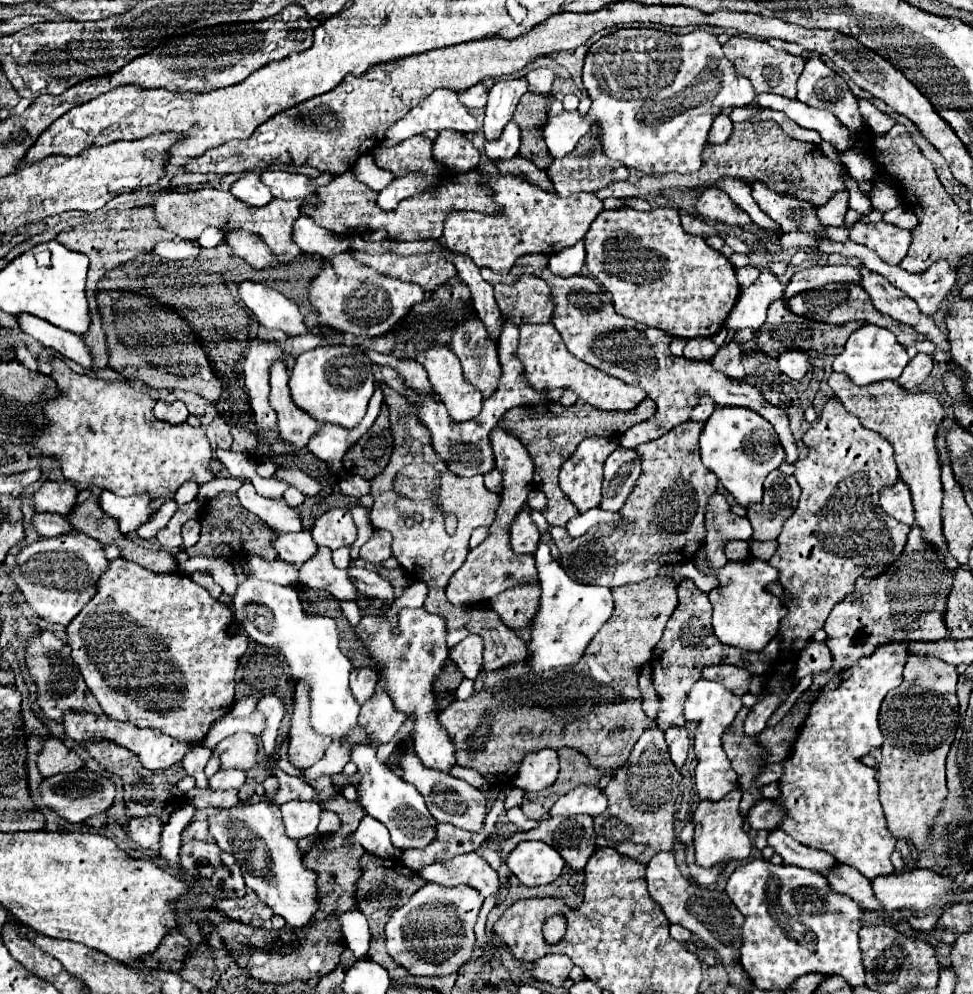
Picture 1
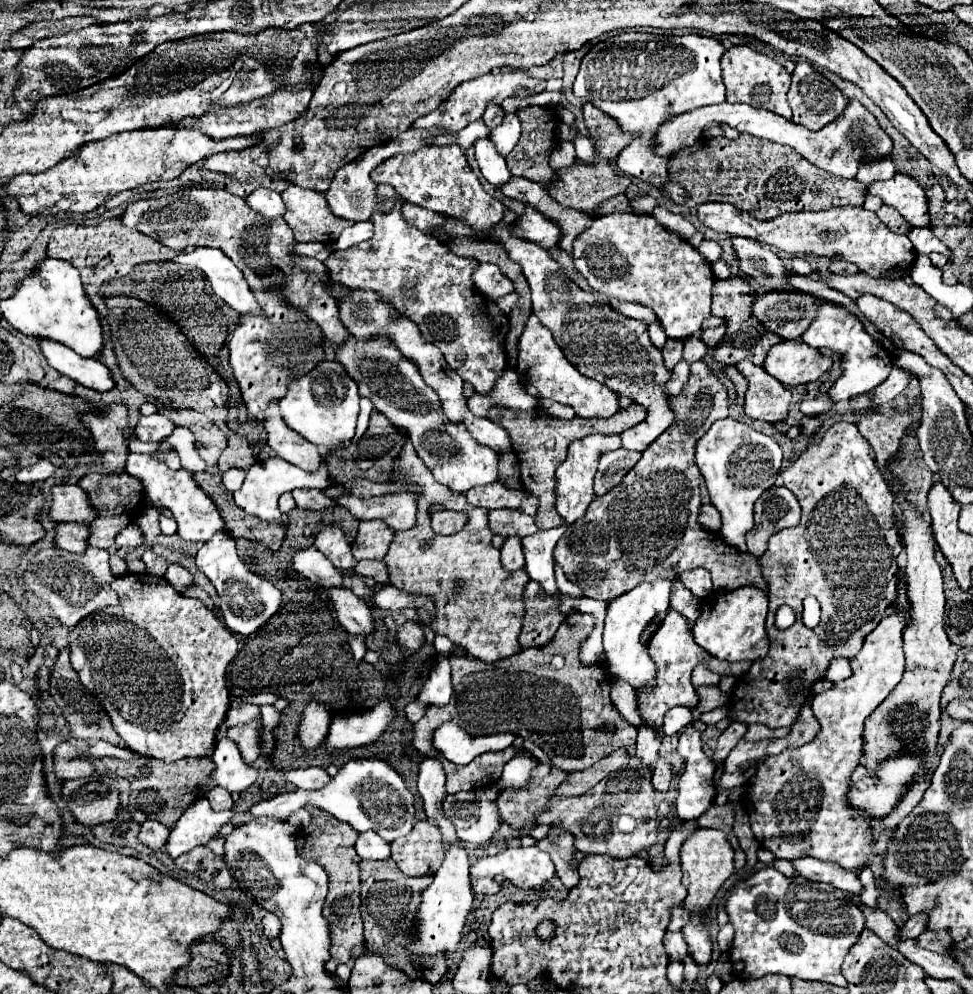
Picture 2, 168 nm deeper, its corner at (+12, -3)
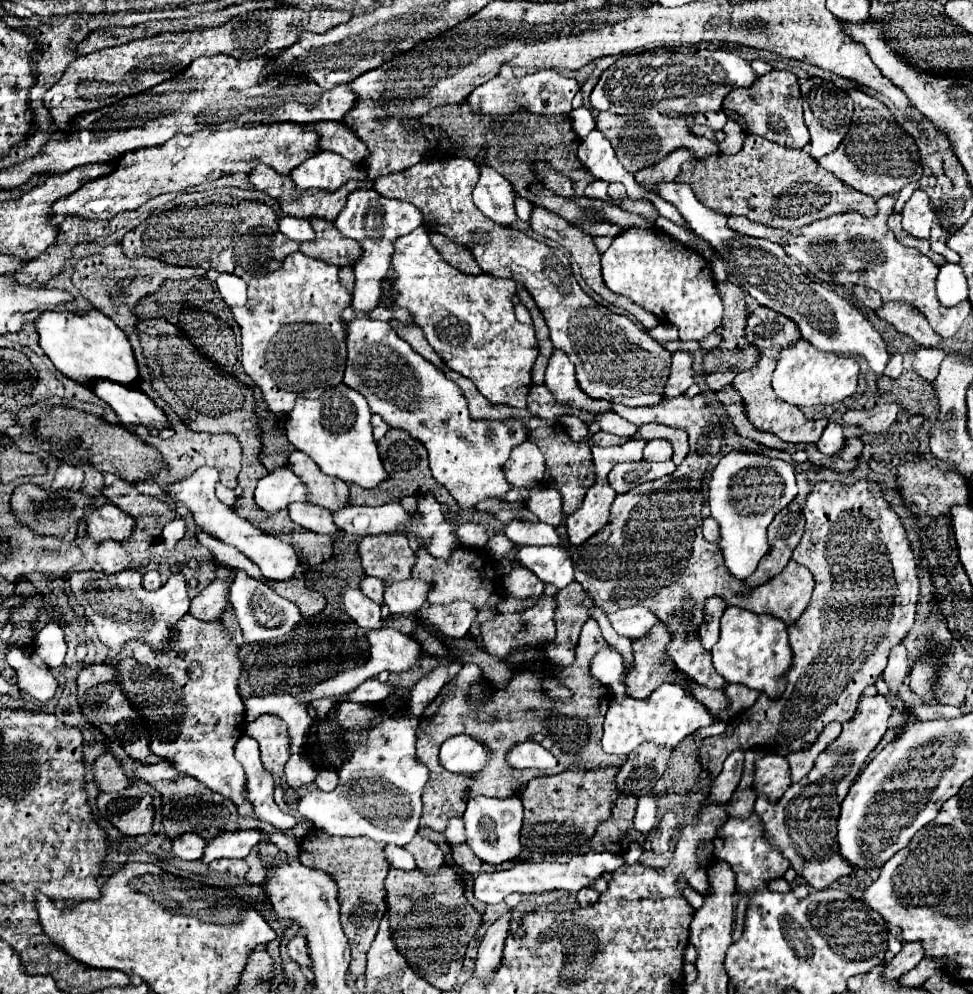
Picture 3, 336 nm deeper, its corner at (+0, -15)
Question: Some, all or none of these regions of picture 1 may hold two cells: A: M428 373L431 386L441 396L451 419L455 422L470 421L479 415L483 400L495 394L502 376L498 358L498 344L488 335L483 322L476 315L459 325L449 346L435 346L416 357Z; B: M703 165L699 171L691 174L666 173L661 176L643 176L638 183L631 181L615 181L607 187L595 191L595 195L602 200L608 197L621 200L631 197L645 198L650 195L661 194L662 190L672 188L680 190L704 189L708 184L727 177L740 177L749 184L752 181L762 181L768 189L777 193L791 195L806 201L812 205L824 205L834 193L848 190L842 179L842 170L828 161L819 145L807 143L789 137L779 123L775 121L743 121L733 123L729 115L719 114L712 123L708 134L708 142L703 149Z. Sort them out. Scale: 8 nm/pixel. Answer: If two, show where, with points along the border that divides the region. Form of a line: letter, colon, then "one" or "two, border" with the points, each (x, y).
A: two, border (449, 346), (458, 359), (462, 375), (484, 398)
B: two, border (734, 124), (732, 133), (726, 141), (717, 144), (707, 142)

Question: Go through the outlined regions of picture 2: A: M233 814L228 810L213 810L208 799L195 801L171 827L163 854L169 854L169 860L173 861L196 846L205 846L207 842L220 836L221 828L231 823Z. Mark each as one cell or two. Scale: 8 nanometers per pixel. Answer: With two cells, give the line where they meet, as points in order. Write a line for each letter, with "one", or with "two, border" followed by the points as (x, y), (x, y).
A: one

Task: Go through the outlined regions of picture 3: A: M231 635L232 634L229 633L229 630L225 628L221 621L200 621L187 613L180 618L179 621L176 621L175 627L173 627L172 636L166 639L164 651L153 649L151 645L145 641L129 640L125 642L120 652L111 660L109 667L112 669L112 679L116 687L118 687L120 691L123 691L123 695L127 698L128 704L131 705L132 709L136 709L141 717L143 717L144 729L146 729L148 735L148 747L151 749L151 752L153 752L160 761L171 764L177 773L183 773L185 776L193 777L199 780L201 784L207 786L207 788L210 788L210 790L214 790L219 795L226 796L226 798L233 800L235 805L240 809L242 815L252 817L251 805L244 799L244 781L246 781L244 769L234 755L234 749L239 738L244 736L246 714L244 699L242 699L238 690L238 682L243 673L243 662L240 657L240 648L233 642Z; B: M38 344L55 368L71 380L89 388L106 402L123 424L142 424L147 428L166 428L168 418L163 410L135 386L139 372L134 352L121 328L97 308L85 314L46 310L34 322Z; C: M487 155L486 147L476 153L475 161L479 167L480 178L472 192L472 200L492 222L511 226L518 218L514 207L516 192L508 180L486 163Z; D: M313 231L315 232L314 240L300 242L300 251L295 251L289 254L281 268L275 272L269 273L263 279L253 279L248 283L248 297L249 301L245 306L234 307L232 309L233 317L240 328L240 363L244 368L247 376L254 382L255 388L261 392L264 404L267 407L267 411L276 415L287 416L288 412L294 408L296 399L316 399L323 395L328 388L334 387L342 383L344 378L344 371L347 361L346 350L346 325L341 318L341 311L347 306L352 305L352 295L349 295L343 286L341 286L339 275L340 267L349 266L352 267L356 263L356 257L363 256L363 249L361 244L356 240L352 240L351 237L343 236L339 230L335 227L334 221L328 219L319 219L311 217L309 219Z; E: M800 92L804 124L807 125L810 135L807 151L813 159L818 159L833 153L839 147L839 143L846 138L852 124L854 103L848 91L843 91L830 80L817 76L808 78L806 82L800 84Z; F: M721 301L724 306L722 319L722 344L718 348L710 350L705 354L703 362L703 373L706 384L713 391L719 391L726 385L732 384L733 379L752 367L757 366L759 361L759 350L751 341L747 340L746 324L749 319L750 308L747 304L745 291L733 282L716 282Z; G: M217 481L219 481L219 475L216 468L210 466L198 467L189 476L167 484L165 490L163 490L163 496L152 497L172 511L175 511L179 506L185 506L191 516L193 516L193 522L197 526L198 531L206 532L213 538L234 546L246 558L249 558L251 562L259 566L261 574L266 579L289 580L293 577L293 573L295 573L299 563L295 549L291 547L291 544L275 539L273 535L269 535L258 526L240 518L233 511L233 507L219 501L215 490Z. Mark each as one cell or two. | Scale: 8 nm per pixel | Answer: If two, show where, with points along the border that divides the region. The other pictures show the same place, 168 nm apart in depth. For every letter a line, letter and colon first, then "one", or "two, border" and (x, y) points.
A: one
B: two, border (88, 386), (93, 379), (97, 378), (111, 379), (115, 382), (134, 386)
C: one
D: two, border (300, 251), (320, 259), (339, 267)
E: one
F: one
G: one

